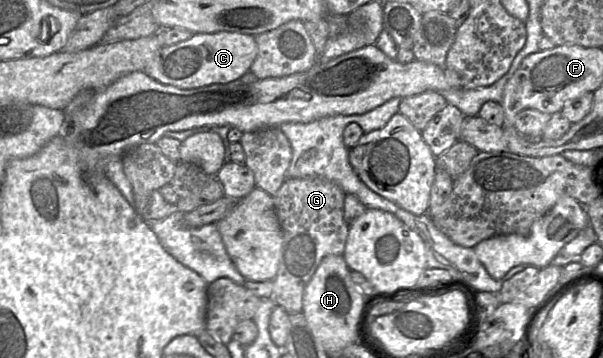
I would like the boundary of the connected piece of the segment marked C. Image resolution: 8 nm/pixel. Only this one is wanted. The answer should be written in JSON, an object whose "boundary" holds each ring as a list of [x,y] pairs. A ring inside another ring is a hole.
{"boundary":[[[236,32],[195,33],[189,39],[162,47],[142,71],[156,81],[180,89],[227,84],[246,74],[257,56],[254,36]]]}

